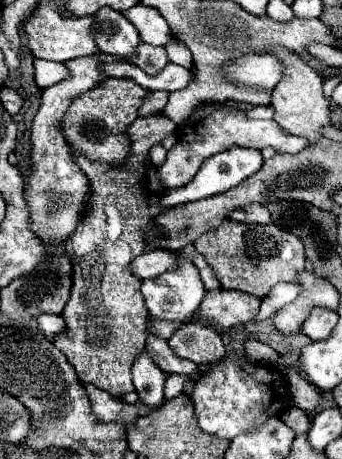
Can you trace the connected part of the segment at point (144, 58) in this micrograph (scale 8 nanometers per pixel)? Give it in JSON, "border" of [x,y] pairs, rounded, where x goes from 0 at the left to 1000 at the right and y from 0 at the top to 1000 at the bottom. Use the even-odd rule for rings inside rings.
{"border":[[[412,94],[389,137],[401,146],[412,146],[430,163],[459,163],[477,155],[477,146],[494,137],[494,129],[488,129],[482,102],[447,102],[447,98]]]}

